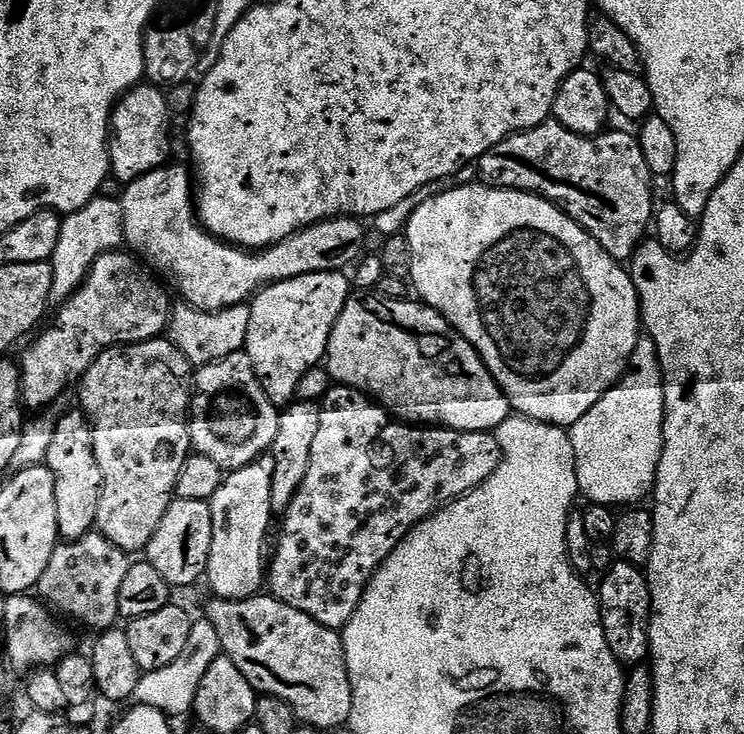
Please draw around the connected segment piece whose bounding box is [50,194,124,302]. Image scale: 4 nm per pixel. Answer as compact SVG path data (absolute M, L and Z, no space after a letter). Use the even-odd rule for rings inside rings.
M97 195L95 200L61 219L58 246L50 261L54 274L53 301L63 302L71 298L83 284L96 259L104 252L114 252L121 247L124 234L122 206L119 199L111 200L104 195Z

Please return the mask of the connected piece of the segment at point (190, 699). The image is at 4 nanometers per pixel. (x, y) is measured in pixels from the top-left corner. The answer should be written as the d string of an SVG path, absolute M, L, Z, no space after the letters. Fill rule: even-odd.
M206 618L195 621L190 630L190 642L186 642L186 650L182 650L182 658L178 662L170 662L162 670L145 672L138 682L138 690L134 697L137 705L153 708L163 712L169 718L184 716L196 707L198 686L202 686L202 678L206 678L206 670L214 666L214 662L221 656L218 630Z

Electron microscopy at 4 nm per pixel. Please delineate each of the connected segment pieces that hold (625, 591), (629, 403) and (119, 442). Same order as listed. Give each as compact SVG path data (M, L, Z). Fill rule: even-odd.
M613 563L611 570L603 573L604 580L598 587L600 617L606 630L606 642L610 642L610 650L614 650L614 658L628 670L641 667L649 659L652 643L648 626L652 622L652 599L648 577L643 567Z
M642 338L636 344L636 349L630 361L630 371L617 383L616 387L610 389L602 399L589 410L584 417L576 424L573 424L568 437L574 448L574 462L576 463L576 473L578 474L578 486L580 487L580 496L585 501L593 504L607 504L617 506L616 504L628 504L624 506L636 506L641 503L644 495L651 493L656 486L656 471L662 458L662 446L664 445L664 407L666 406L666 394L664 393L664 371L660 368L660 358L656 353L656 341Z
M157 338L155 340L143 340L141 344L126 344L119 348L107 348L91 366L85 370L80 388L80 404L85 416L88 417L88 423L92 426L92 445L94 446L94 454L98 458L98 466L102 470L102 478L104 485L102 486L102 502L98 506L98 518L96 519L96 528L110 542L114 542L114 546L118 546L118 550L135 554L135 552L143 553L147 549L148 543L154 538L154 534L158 530L158 526L162 526L162 522L168 513L168 507L172 505L178 486L178 474L182 470L182 466L186 466L192 447L192 429L190 427L190 401L194 395L194 366L182 354L182 350L178 350L173 346L171 339Z

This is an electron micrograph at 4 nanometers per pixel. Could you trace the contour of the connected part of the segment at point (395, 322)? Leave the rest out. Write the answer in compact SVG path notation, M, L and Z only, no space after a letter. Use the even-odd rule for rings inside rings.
M374 298L369 304L358 305L352 320L348 319L342 318L336 323L332 331L332 341L328 344L326 367L329 376L332 377L337 385L358 389L359 392L367 394L381 408L391 413L395 419L407 422L412 426L452 428L455 432L492 432L499 428L500 423L510 415L508 399L506 399L504 392L496 384L494 377L489 374L488 367L481 360L480 355L476 353L474 346L470 346L470 342L466 342L464 335L452 328L450 322L446 322L446 318L442 318L442 314L438 314L433 308L428 307L427 304L417 302L412 298L400 301Z

